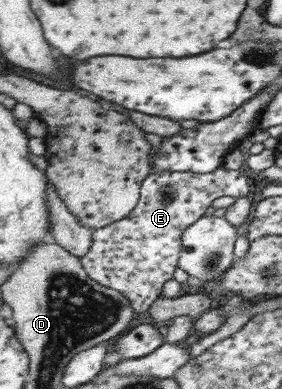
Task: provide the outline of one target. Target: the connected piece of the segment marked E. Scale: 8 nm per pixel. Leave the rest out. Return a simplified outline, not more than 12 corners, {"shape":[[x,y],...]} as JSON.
{"shape":[[242,169],[153,172],[126,219],[97,229],[87,275],[149,311],[186,229]]}

